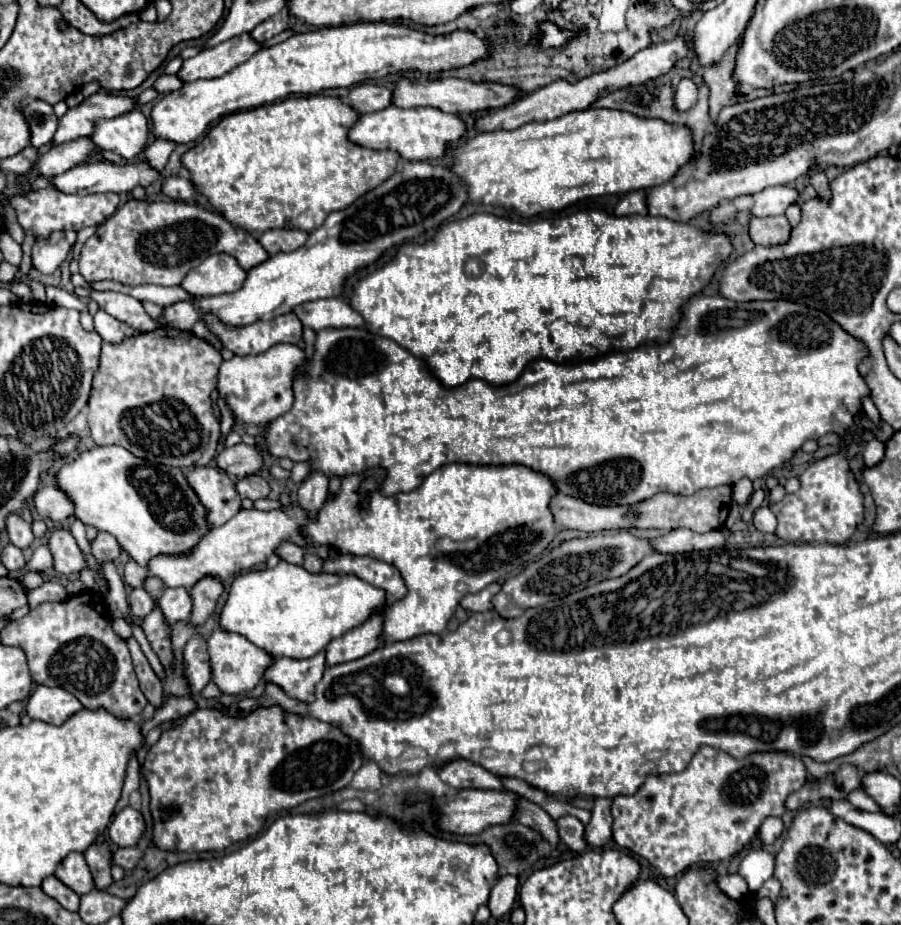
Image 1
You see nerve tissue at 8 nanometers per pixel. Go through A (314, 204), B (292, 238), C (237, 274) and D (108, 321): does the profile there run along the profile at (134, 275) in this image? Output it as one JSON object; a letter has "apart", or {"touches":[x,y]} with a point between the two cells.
{"A":{"touches":[234,226]},"B":{"touches":[262,246]},"C":{"touches":[211,255]},"D":"apart"}

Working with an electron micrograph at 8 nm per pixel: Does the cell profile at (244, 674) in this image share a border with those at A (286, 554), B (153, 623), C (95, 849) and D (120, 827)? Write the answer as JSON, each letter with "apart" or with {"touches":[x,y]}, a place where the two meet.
{"A":"apart","B":"apart","C":"apart","D":"apart"}

